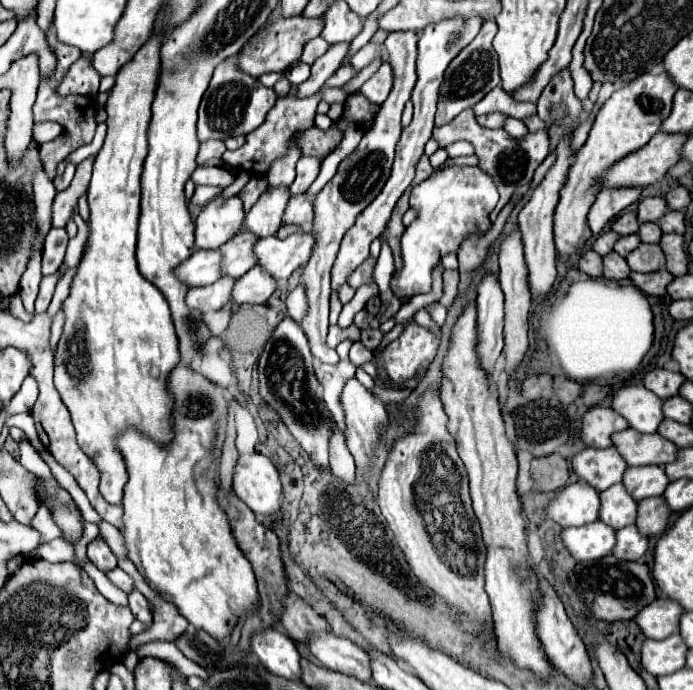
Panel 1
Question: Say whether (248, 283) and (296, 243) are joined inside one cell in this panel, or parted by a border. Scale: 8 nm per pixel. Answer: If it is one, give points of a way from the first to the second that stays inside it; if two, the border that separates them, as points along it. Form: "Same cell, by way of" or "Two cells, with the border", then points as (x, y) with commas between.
Two cells, with the border (255, 264), (258, 267), (261, 267), (262, 271), (266, 272), (266, 275), (269, 275), (271, 276), (271, 278), (274, 278), (278, 282), (279, 286)

